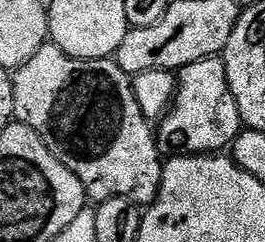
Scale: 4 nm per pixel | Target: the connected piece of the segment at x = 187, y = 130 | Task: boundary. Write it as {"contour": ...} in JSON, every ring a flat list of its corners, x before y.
{"contour":[[223,57,198,60,179,71,172,105,158,122,158,142,165,151,172,150,168,152,177,155,224,152,236,141,241,129,238,104,230,92]]}

